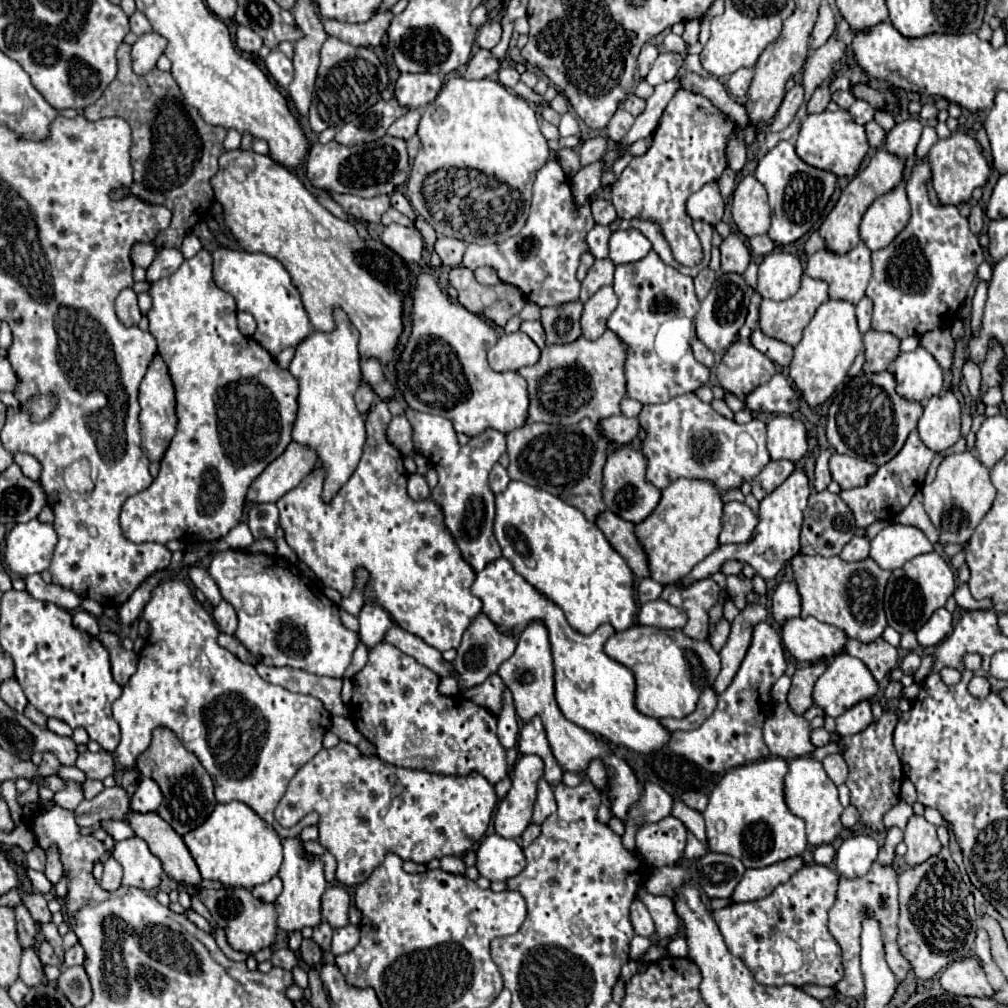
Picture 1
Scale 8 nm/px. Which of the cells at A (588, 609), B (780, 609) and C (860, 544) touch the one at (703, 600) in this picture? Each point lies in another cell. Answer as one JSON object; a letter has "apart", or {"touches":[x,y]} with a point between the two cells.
{"A":"apart","B":"apart","C":"apart"}

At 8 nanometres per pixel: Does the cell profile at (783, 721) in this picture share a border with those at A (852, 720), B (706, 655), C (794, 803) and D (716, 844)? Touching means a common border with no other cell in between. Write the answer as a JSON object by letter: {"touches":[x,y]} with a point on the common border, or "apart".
{"A":"apart","B":"apart","C":{"touches":[799,757]},"D":{"touches":[780,757]}}

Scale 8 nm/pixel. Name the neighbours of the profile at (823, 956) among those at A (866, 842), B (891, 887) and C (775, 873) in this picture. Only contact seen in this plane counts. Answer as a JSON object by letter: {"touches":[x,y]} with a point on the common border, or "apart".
{"A":{"touches":[835,870]},"B":{"touches":[832,935]},"C":{"touches":[772,891]}}

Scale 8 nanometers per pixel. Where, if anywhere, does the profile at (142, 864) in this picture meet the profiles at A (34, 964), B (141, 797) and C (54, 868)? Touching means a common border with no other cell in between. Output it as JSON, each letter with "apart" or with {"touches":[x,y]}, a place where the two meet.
{"A":"apart","B":"apart","C":"apart"}

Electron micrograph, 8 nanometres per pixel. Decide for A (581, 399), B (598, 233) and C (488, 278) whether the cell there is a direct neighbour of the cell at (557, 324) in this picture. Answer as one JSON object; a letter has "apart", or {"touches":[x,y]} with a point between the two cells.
{"A":{"touches":[563,343]},"B":"apart","C":"apart"}

